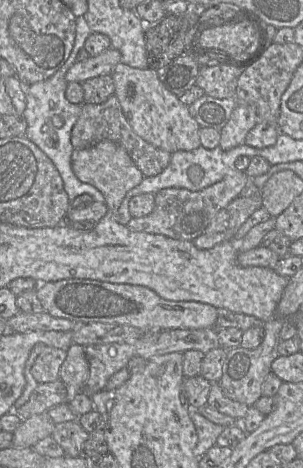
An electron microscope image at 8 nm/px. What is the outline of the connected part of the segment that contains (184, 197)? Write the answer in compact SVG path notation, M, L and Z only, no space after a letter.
M239 171L225 177L223 180L193 192L183 188L166 188L155 194L155 207L144 217L131 218L127 226L138 232L163 235L172 239L193 242L210 224L215 215L229 203L240 196L249 177L245 172Z

